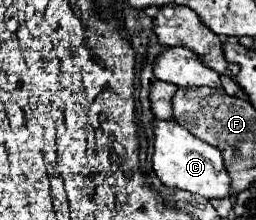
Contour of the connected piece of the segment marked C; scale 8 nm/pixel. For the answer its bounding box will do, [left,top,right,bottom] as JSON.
[153,121,231,199]

